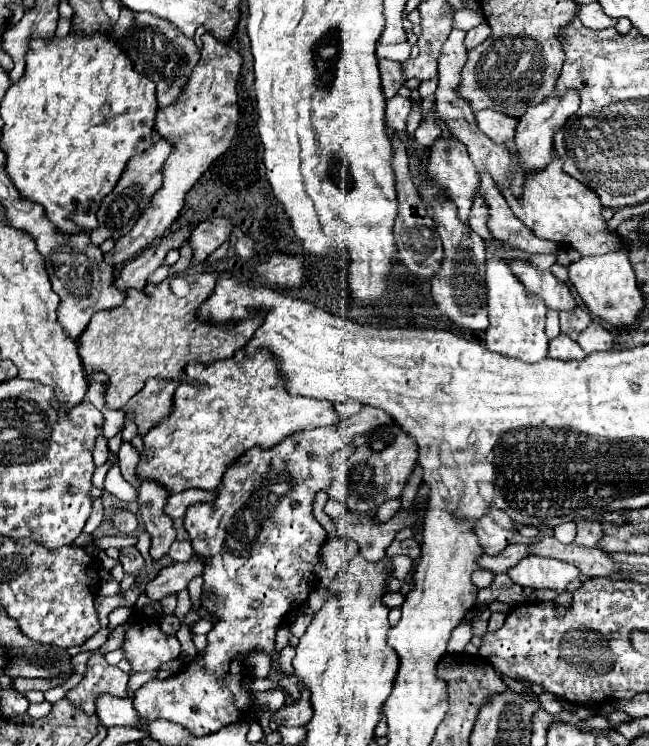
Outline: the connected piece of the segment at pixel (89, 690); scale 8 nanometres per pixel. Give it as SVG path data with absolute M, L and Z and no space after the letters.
M94 650L90 654L90 660L86 662L82 682L76 688L72 688L66 696L80 710L92 714L98 694L126 694L126 684L128 674L122 672L118 666L110 666L104 660L104 654L100 650Z

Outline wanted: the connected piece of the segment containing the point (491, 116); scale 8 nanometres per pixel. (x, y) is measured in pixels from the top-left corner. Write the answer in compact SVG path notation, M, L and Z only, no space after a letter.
M496 110L476 112L476 122L488 138L492 138L494 142L500 142L500 144L510 142L514 138L514 128L518 126L518 118L506 116Z

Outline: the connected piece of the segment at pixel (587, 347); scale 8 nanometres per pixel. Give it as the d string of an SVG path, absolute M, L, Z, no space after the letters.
M592 322L586 330L580 332L578 344L586 354L598 352L598 350L612 350L614 348L614 336L600 326L600 322Z

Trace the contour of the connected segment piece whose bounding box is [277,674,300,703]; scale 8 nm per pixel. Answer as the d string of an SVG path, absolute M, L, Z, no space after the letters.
M293 674L290 677L285 678L284 680L281 680L277 683L277 685L284 687L291 694L293 703L295 703L300 697L298 682L299 678L295 674Z

